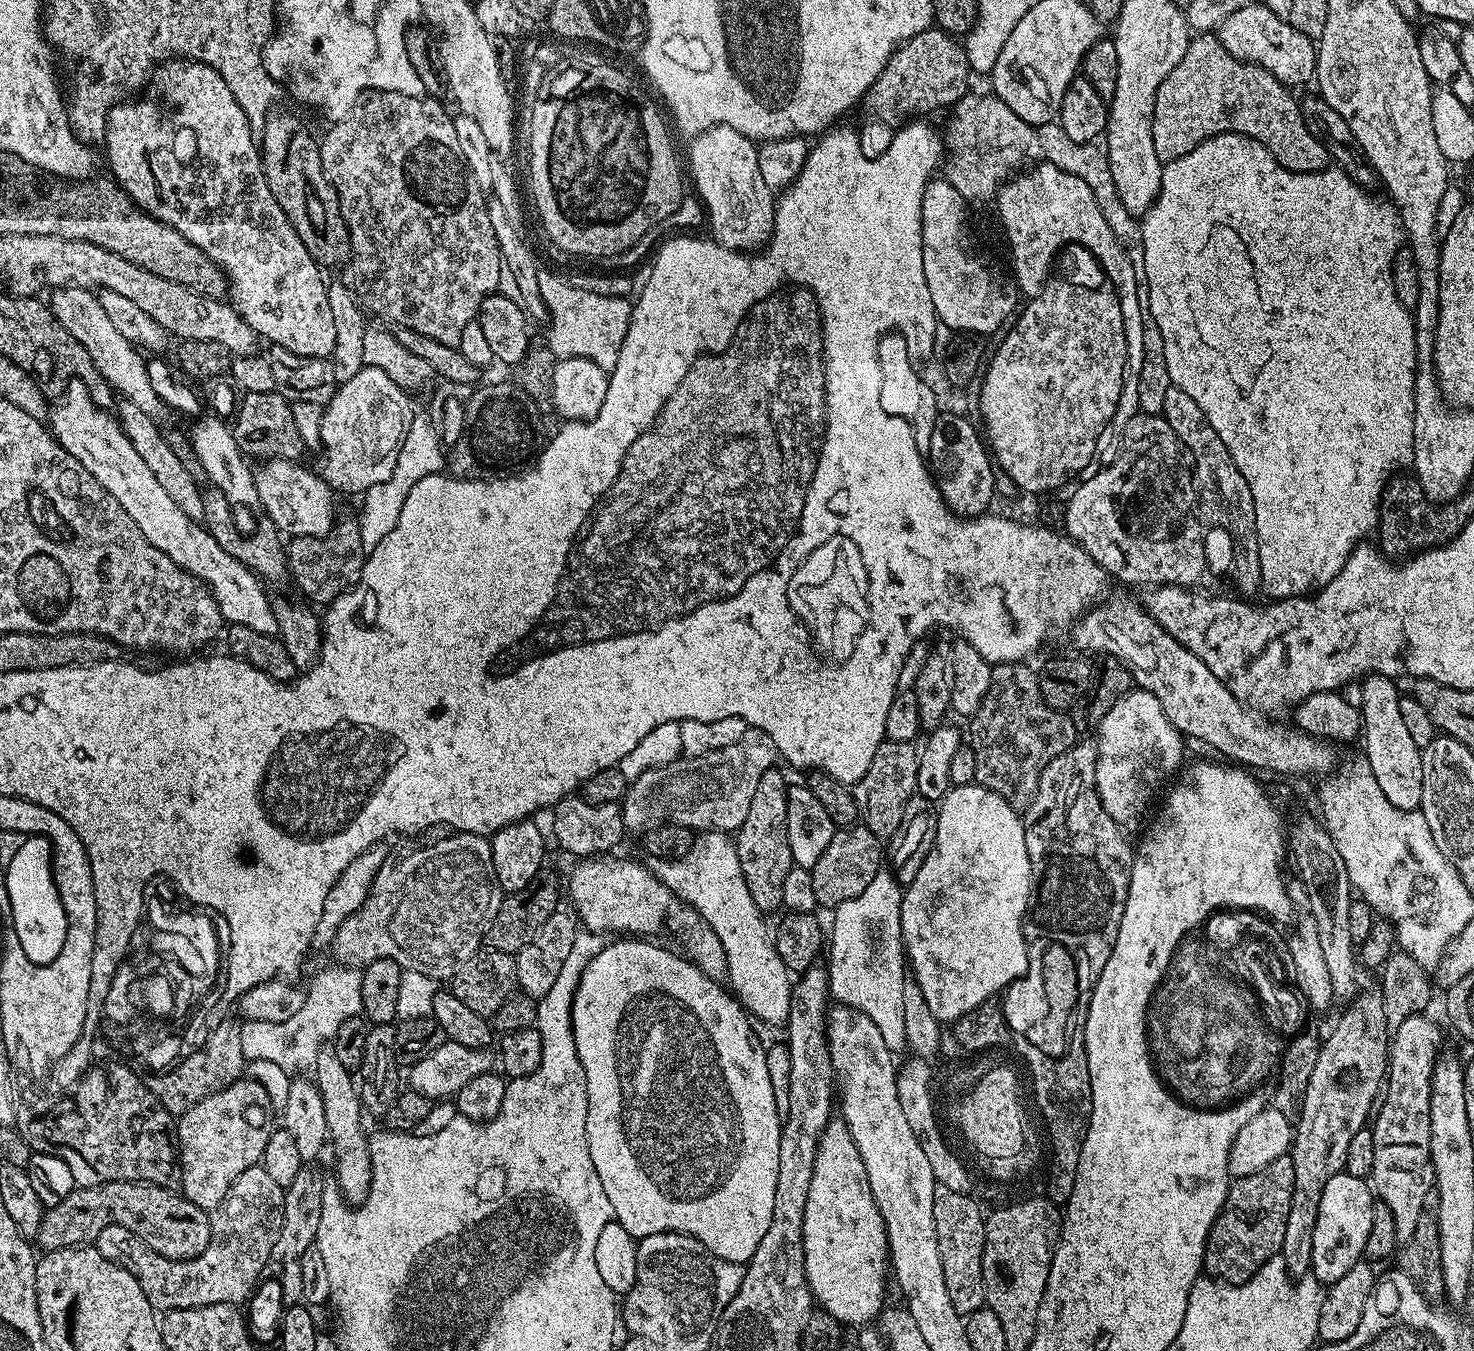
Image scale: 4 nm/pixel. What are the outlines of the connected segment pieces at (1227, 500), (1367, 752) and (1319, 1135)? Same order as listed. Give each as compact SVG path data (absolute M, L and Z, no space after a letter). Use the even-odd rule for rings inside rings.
M1171 387L1166 390L1166 402L1162 413L1164 420L1170 422L1174 434L1188 447L1194 457L1194 483L1198 497L1198 512L1205 525L1213 524L1216 528L1225 528L1232 535L1232 580L1241 597L1252 598L1261 591L1262 562L1258 562L1258 534L1254 518L1254 498L1246 478L1234 466L1222 438L1206 422L1206 414L1198 407L1198 402L1190 394Z
M1365 676L1359 681L1362 741L1364 740L1363 759L1367 760L1374 774L1374 782L1382 789L1382 794L1398 810L1414 812L1422 802L1422 749L1414 744L1402 719L1399 700L1401 690L1396 689L1397 681L1390 676Z
M1372 986L1369 992L1361 991L1345 1008L1348 1009L1341 1014L1336 1029L1329 1036L1323 1037L1318 1062L1314 1066L1313 1072L1310 1073L1310 1082L1304 1091L1303 1100L1300 1101L1298 1119L1294 1124L1290 1149L1294 1172L1300 1172L1302 1190L1312 1190L1314 1194L1318 1188L1324 1188L1326 1182L1330 1182L1330 1178L1333 1178L1334 1174L1344 1171L1346 1150L1349 1149L1350 1141L1354 1134L1369 1123L1370 1117L1377 1107L1378 1097L1385 1087L1388 1074L1390 1029L1386 1022L1386 1010L1384 1009L1384 1000L1380 997L1379 987Z

